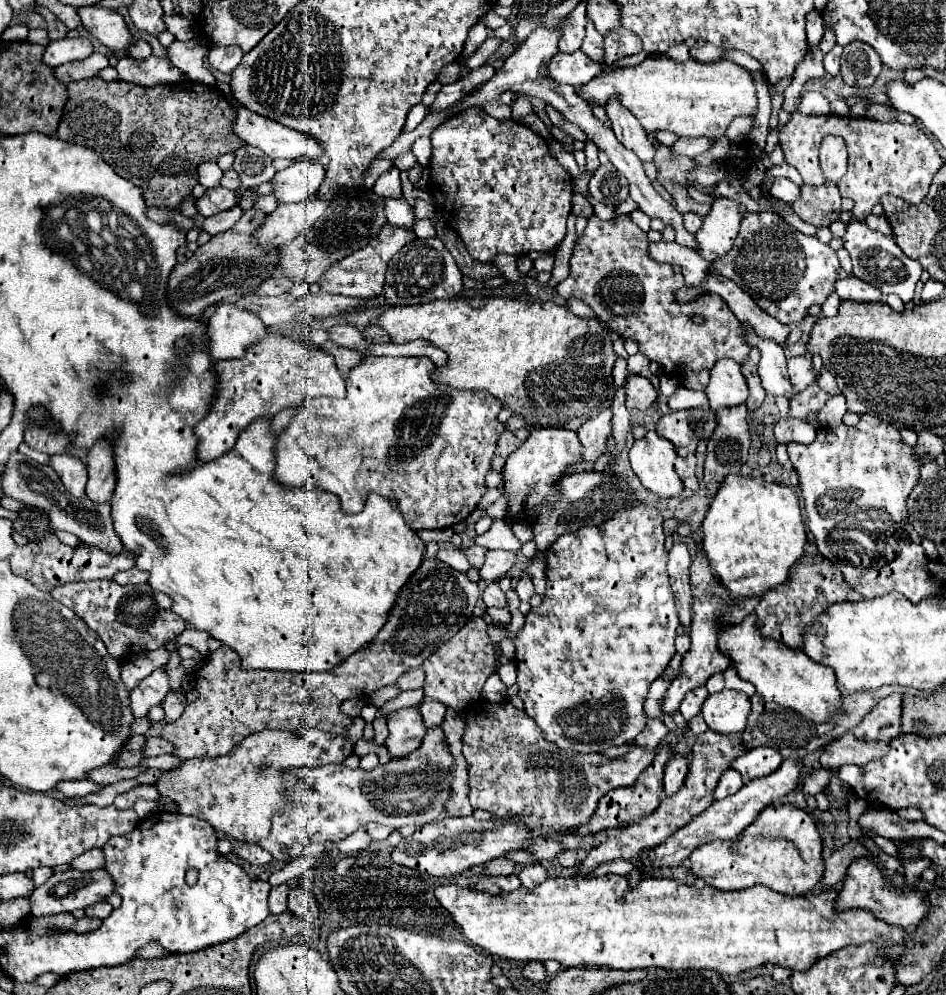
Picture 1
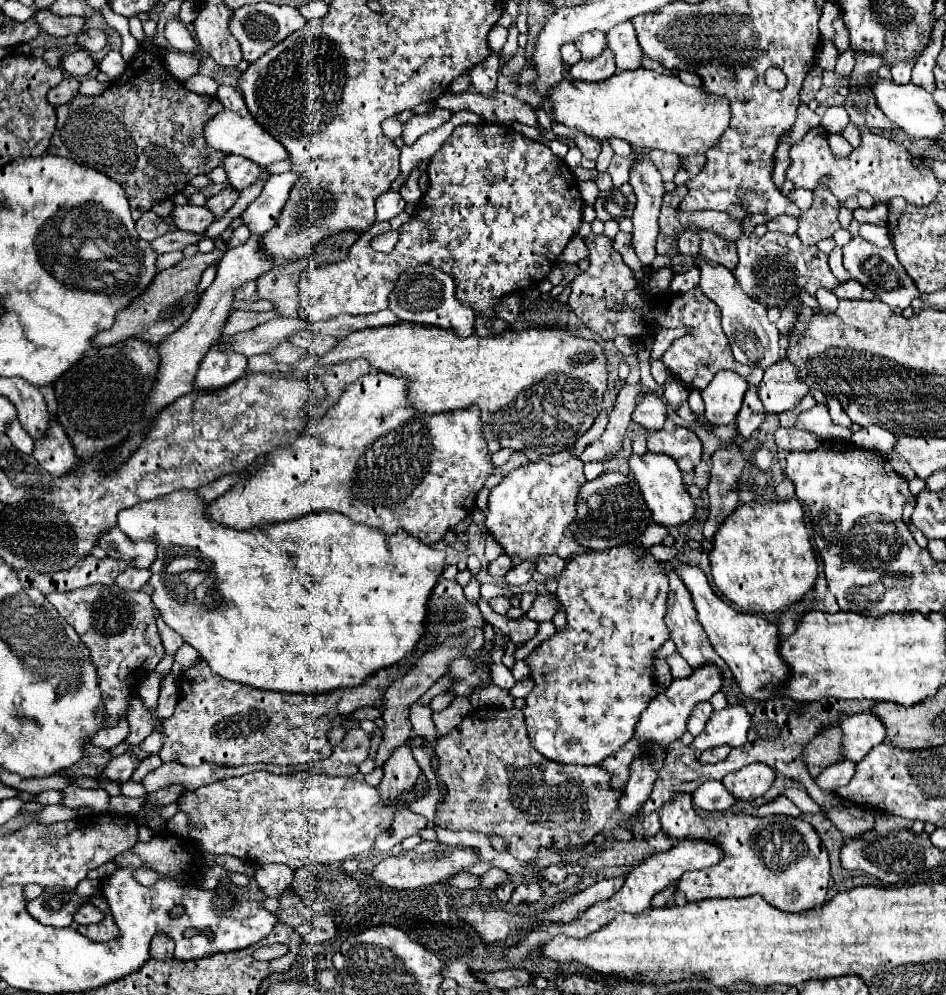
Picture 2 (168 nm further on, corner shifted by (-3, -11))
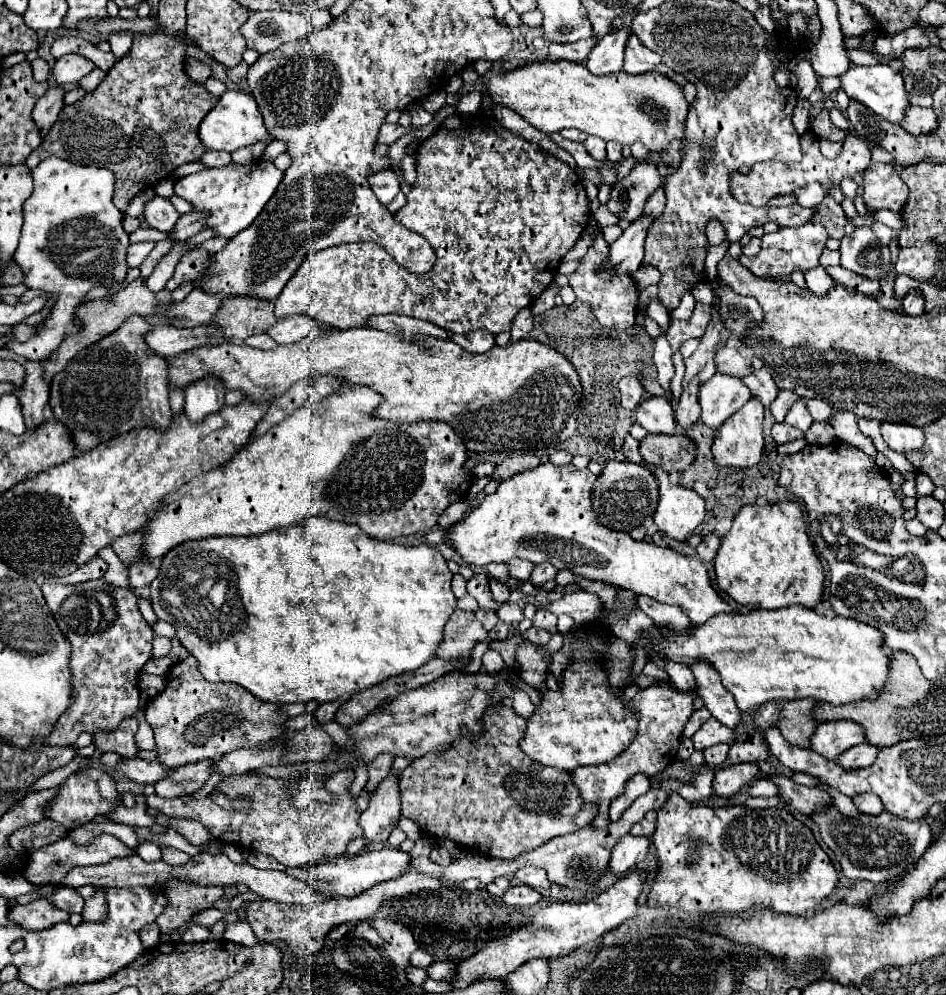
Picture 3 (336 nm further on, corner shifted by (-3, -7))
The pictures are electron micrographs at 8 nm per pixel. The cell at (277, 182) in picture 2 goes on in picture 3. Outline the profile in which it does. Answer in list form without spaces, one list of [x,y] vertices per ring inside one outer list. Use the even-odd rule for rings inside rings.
[[[251,162],[245,166],[223,166],[223,168],[207,168],[199,174],[183,176],[175,182],[175,194],[189,200],[197,210],[207,210],[209,220],[207,226],[215,228],[219,236],[235,236],[261,214],[265,204],[275,194],[277,186],[283,180],[283,172],[271,162]]]

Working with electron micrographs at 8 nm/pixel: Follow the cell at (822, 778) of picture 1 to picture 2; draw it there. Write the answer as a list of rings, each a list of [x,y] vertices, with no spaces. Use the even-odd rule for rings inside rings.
[[[841,760],[841,762],[835,762],[835,764],[827,766],[815,782],[819,784],[819,788],[823,788],[827,792],[833,792],[835,788],[849,784],[849,780],[853,778],[853,772],[855,772],[855,762]]]

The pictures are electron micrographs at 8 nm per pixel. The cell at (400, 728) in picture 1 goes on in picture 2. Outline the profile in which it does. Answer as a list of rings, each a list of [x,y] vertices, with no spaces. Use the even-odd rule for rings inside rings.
[[[405,744],[401,750],[393,752],[393,758],[383,768],[383,780],[379,784],[379,794],[383,802],[395,802],[407,794],[419,776],[419,766],[411,754],[411,748]]]

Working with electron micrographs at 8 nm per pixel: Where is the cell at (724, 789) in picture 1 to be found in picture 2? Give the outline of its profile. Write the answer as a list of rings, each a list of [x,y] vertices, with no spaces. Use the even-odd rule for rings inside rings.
[[[709,780],[709,782],[703,782],[693,794],[693,804],[701,810],[707,810],[707,812],[725,812],[727,808],[731,808],[737,800],[725,790],[725,786],[717,780]]]

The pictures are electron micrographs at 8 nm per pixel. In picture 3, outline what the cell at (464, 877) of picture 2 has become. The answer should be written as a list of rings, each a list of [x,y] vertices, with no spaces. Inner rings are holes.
[[[411,872],[411,874],[403,874],[401,878],[395,878],[391,882],[383,882],[377,884],[369,890],[365,890],[359,896],[353,898],[333,898],[327,902],[319,902],[313,906],[289,906],[283,902],[249,902],[247,906],[247,920],[257,936],[259,942],[275,942],[275,940],[283,940],[289,944],[291,952],[295,956],[309,956],[313,952],[319,952],[325,944],[325,936],[331,932],[333,926],[345,924],[345,922],[357,922],[357,920],[365,920],[369,916],[375,914],[375,910],[389,898],[397,898],[397,896],[405,896],[409,892],[415,890],[439,890],[441,882],[437,882],[437,878],[429,876],[429,874],[421,874],[421,872]]]

